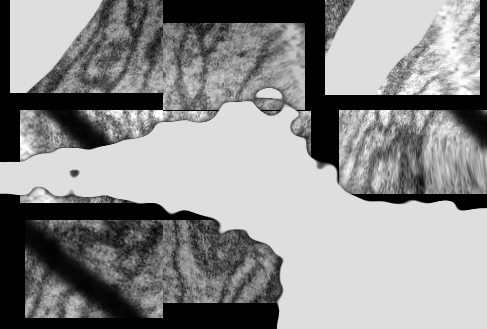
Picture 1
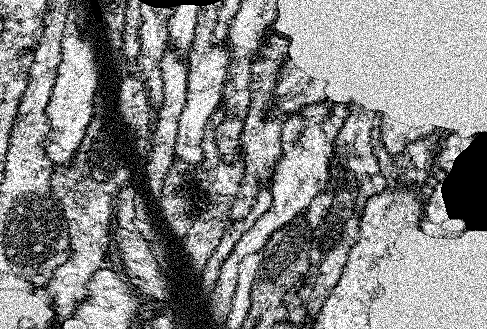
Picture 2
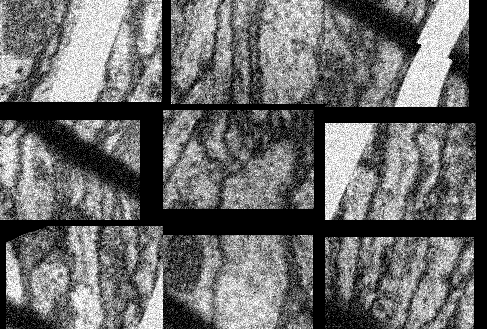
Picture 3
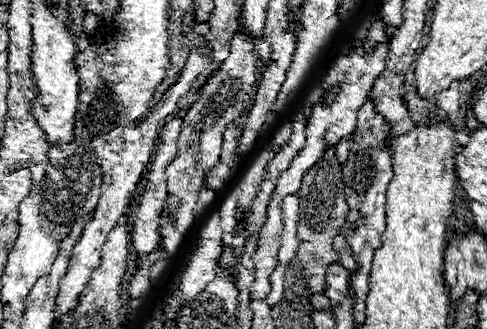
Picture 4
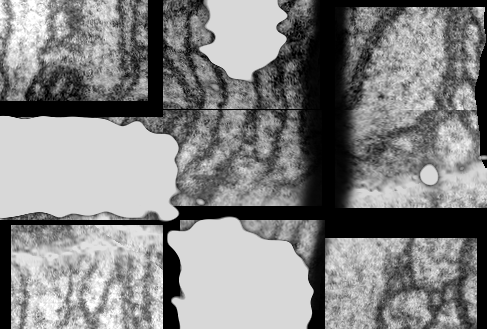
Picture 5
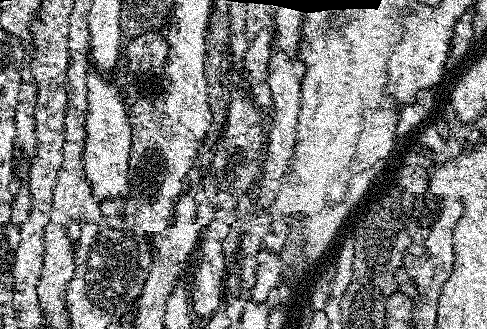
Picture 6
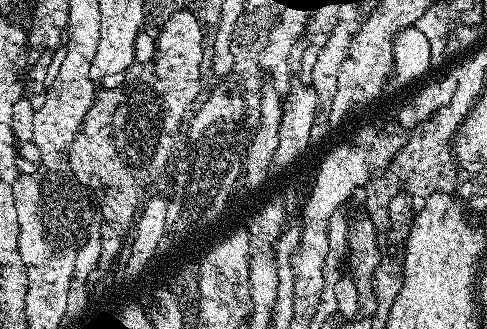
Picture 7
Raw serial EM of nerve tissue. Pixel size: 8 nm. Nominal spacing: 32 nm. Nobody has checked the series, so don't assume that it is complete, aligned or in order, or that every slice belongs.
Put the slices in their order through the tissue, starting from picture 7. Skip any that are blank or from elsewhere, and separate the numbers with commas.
7, 1, 5, 2, 4, 6, 3

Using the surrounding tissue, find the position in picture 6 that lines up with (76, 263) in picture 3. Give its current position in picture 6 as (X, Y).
(179, 40)

